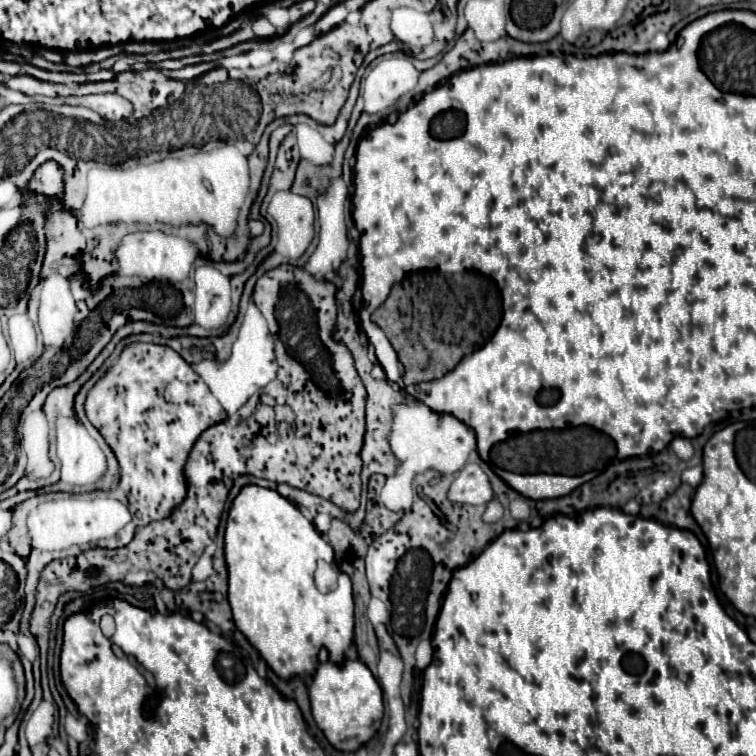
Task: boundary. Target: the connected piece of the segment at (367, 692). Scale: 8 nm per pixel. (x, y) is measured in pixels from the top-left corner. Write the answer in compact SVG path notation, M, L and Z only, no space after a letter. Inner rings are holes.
M322 648L318 654L318 666L312 674L308 696L312 704L312 716L318 728L324 732L328 742L338 750L354 752L358 746L350 746L350 742L364 744L370 740L376 730L380 728L384 704L382 704L382 690L372 676L370 668L362 660L344 660L344 664L330 662L328 650Z

